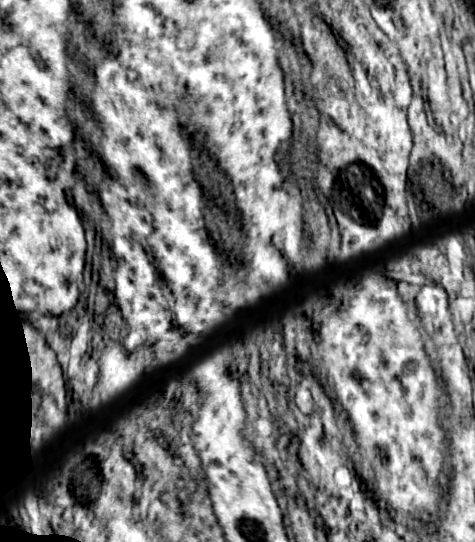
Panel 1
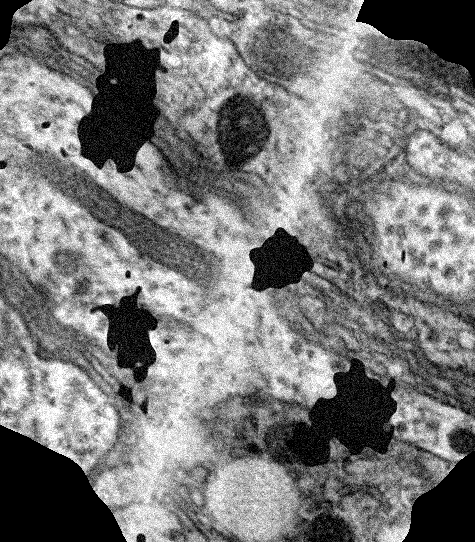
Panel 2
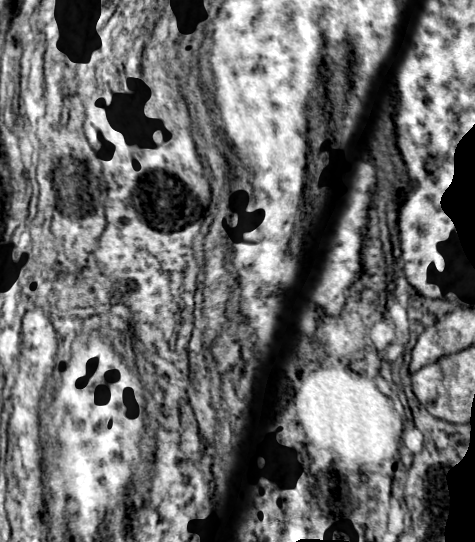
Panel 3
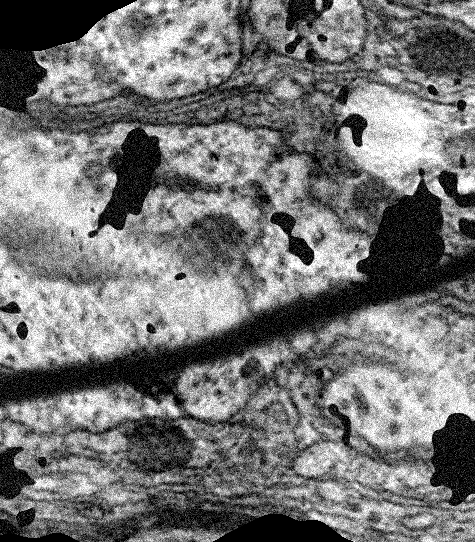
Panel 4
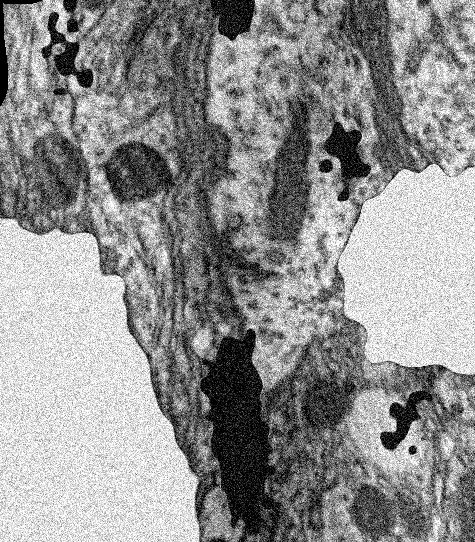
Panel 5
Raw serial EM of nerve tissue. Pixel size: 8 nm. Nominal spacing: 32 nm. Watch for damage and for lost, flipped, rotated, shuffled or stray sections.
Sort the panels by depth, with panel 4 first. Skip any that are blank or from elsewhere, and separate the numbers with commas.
4, 3, 2, 1, 5

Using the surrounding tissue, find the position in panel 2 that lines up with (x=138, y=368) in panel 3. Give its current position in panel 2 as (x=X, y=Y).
(x=374, y=252)

